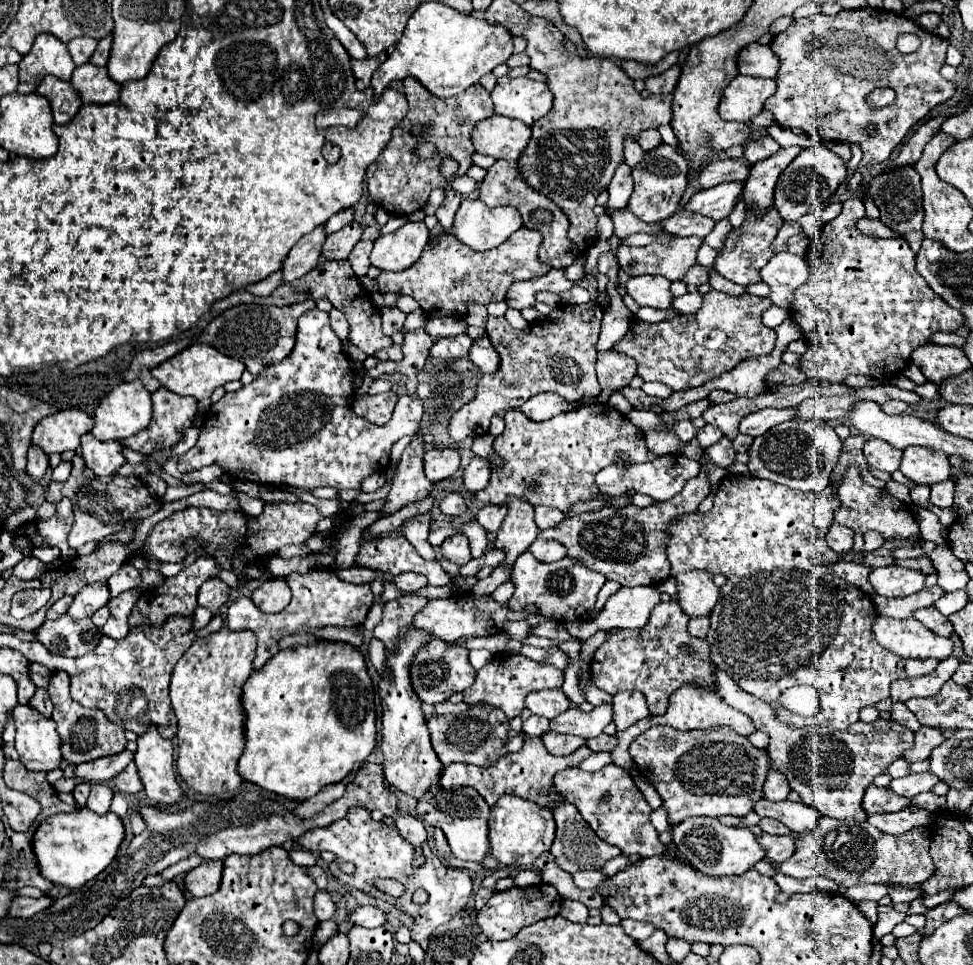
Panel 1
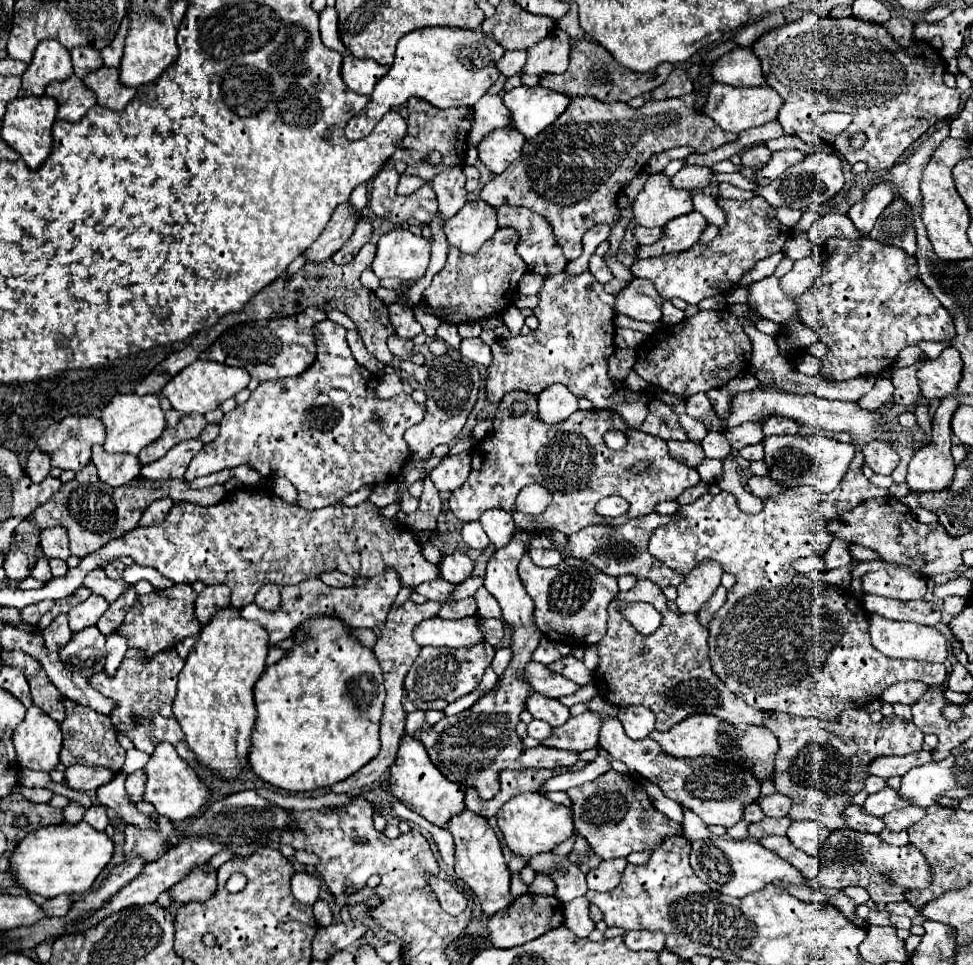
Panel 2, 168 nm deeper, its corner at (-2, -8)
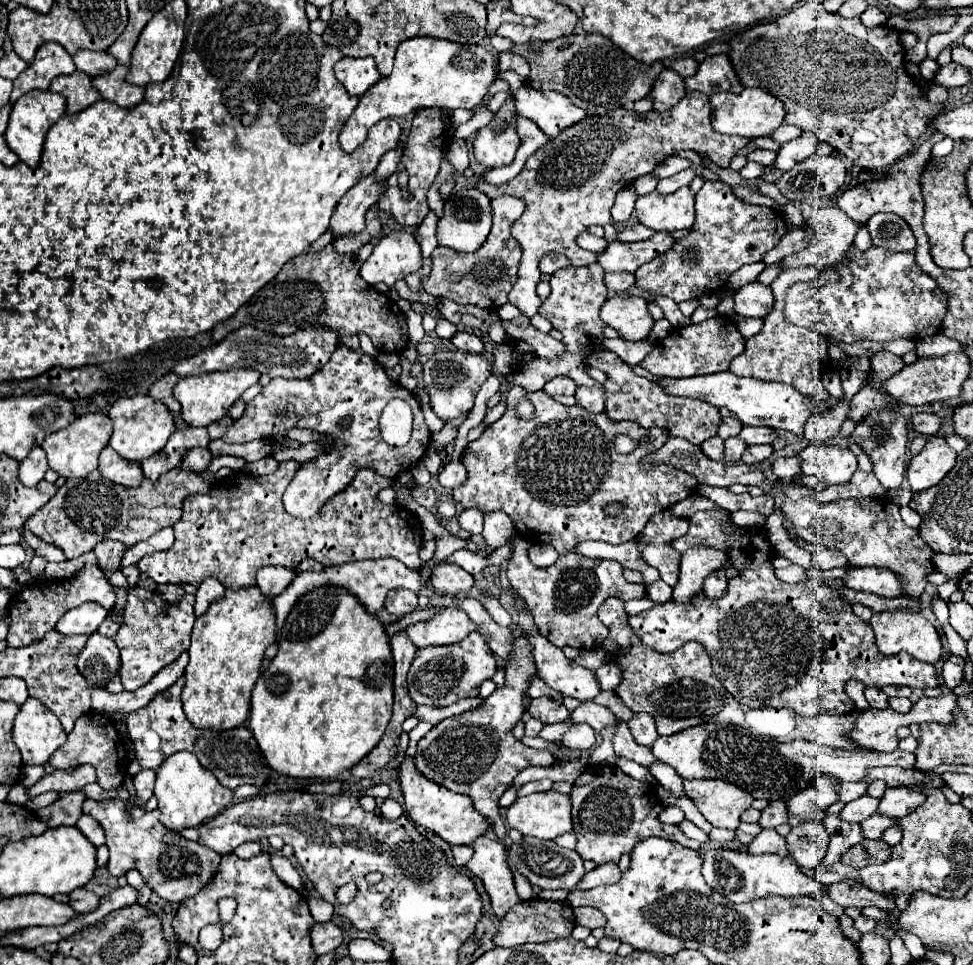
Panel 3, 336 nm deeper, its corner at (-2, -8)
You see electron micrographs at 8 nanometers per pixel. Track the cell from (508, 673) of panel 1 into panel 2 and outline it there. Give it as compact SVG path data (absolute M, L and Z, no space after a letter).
M530 663L526 667L526 677L528 677L528 683L532 685L532 689L536 693L542 693L546 697L552 697L552 699L558 699L562 695L572 695L574 691L578 691L582 685L554 673L548 669L548 665L542 665L542 663Z

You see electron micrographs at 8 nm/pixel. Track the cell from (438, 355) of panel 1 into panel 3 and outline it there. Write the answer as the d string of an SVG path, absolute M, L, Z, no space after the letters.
M442 319L442 321L438 321L438 325L436 325L434 331L436 331L436 335L438 335L440 339L452 339L452 337L458 333L458 327L456 327L454 323Z

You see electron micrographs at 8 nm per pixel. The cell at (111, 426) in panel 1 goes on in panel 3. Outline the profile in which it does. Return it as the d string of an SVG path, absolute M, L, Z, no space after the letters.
M134 395L134 397L122 397L118 399L110 411L108 411L112 423L114 423L114 433L110 437L110 447L124 459L128 461L142 461L156 451L164 447L172 431L176 429L174 417L168 411L168 407L162 401L156 401L148 395Z

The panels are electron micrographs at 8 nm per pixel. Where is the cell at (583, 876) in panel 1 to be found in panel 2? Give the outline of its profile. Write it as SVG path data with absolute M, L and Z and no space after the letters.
M544 853L544 855L534 855L528 865L534 869L534 873L548 873L552 881L556 883L558 889L558 899L562 903L568 903L576 897L586 895L586 875L568 861L568 857L554 855L554 853Z

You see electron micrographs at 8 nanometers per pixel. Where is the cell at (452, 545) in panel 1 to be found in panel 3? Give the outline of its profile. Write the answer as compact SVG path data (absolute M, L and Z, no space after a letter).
M454 563L436 565L430 579L440 595L462 595L474 585L474 577Z

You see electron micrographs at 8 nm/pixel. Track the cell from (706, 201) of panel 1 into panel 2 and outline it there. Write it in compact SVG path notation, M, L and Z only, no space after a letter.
M698 211L672 219L672 223L664 227L664 239L658 239L652 245L636 247L636 259L648 259L648 257L660 257L662 253L686 251L694 243L698 243L698 237L704 227L706 227L706 219Z

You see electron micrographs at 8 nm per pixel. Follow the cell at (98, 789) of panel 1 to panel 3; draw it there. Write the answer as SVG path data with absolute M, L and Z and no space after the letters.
M82 815L82 819L76 823L76 827L96 845L100 847L104 843L104 829L100 827L100 823L96 823L96 819L92 819L90 815Z

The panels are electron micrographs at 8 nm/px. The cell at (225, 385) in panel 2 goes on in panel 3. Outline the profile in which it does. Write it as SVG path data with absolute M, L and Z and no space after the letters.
M236 369L236 371L212 371L196 377L182 377L174 387L174 399L182 405L182 419L192 427L206 427L212 421L224 417L234 401L254 383L258 383L260 373L252 369Z

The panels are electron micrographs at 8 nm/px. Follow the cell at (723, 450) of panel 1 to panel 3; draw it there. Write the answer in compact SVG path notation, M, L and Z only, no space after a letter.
M668 509L656 513L646 527L636 535L636 545L640 549L642 559L660 571L660 577L664 583L674 587L678 583L678 567L680 567L680 555L668 547L672 539L678 539L686 535L688 531L688 519L672 515Z

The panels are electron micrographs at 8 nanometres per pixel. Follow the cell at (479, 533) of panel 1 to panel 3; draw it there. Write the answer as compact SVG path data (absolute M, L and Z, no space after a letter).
M462 511L458 517L458 523L462 529L466 529L472 535L482 533L482 513L480 511Z

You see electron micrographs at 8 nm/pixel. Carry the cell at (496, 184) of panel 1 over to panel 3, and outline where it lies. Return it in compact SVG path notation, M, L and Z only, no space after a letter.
M546 253L544 257L540 257L540 271L542 273L554 273L558 269L564 269L570 265L570 261L564 257L564 255L556 255L556 253Z

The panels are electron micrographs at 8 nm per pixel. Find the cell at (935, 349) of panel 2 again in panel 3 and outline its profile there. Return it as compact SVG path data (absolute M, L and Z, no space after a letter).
M895 339L884 343L884 349L897 356L903 356L908 351L915 348L915 342L907 339Z

